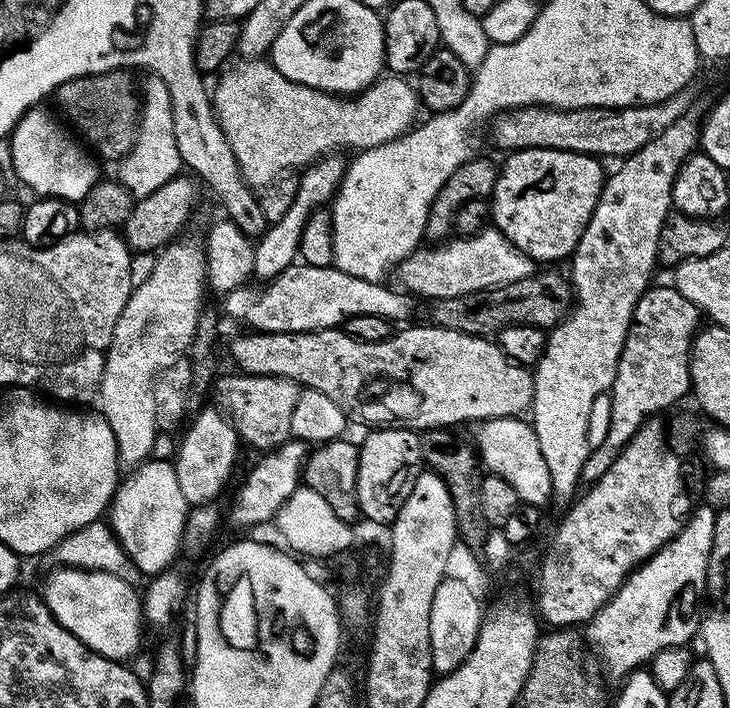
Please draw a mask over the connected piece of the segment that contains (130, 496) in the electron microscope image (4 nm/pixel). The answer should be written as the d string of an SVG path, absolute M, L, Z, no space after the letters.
M150 458L137 465L127 479L121 479L111 500L108 510L108 523L127 556L135 562L140 572L146 576L153 576L165 571L181 551L184 539L185 522L188 520L190 505L179 489L175 465L168 459L156 460Z

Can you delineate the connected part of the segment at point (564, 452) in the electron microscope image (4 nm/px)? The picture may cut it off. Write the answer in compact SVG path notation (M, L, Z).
M693 105L686 114L678 118L671 127L667 127L662 134L655 140L648 142L641 150L635 151L634 154L625 157L621 164L622 166L613 174L609 175L604 181L604 189L600 195L598 206L594 206L594 214L590 214L590 222L586 226L586 230L582 234L582 238L578 242L578 246L572 252L570 257L570 265L572 264L572 276L570 272L570 283L574 289L574 303L567 316L547 333L544 342L544 353L540 355L540 361L535 364L532 372L532 407L530 409L530 423L534 434L538 434L538 446L542 450L542 458L546 458L546 467L550 470L550 482L552 483L552 500L555 503L567 505L569 501L577 495L576 487L582 484L580 475L582 474L582 466L586 466L586 458L590 451L590 443L588 444L588 427L592 424L592 411L596 408L596 399L600 395L607 393L611 389L616 371L618 370L618 358L622 354L622 346L628 337L628 331L632 325L632 315L634 314L634 306L638 302L638 298L642 298L642 294L653 283L652 271L658 268L658 238L662 234L662 226L666 222L666 218L673 211L672 207L672 191L674 190L674 178L677 176L678 170L684 164L689 156L693 155L699 147L700 129L703 123L704 112L701 111L699 105Z

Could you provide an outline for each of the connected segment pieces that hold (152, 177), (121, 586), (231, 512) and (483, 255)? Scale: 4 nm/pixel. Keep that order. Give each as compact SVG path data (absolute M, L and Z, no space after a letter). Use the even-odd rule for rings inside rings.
M147 75L147 80L140 86L142 95L141 115L137 125L137 136L131 152L119 161L117 179L132 191L133 199L149 197L159 186L164 186L181 173L183 164L178 152L177 136L174 134L176 116L169 88L157 76Z
M61 566L55 570L44 580L42 599L56 621L97 656L124 662L134 655L140 648L140 627L146 624L141 593L110 572Z
M290 438L285 444L280 445L263 453L264 456L248 473L244 476L244 481L240 484L240 489L236 492L236 497L232 500L232 505L229 506L228 512L226 508L226 520L233 524L236 528L256 528L259 524L275 521L276 511L284 505L286 498L290 498L290 494L294 494L296 488L301 487L302 473L304 471L304 461L308 459L310 451L309 445L303 440Z
M494 226L483 228L476 236L448 238L428 247L432 248L417 248L398 266L399 287L413 297L425 296L428 302L518 282L534 271L534 261L514 248Z

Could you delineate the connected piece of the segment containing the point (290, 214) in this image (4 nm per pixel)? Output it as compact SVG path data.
M329 154L315 160L307 168L299 173L300 185L295 185L292 193L292 205L290 210L276 224L269 224L264 229L263 236L255 241L254 250L254 276L260 282L272 280L282 270L286 270L290 265L297 263L300 254L300 239L302 238L302 226L319 208L325 207L335 197L336 191L340 189L340 183L344 180L346 171L346 160L343 155Z

